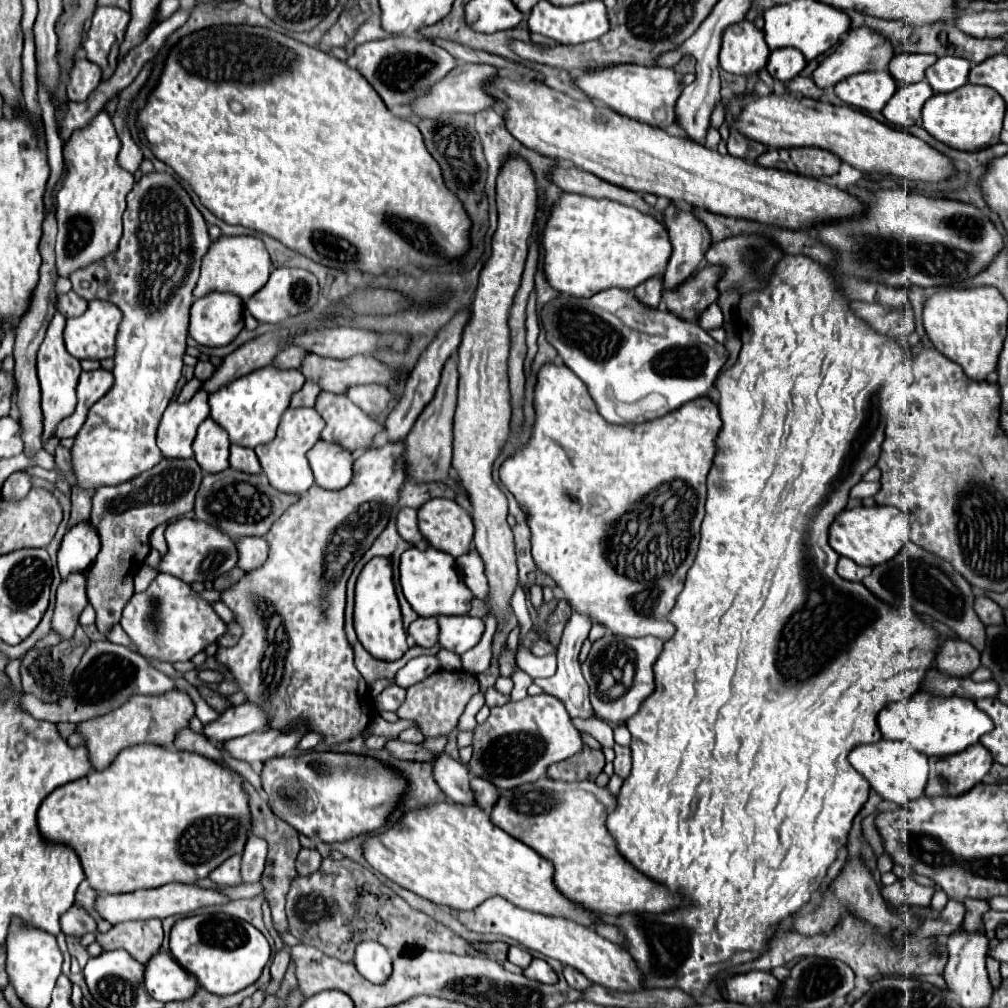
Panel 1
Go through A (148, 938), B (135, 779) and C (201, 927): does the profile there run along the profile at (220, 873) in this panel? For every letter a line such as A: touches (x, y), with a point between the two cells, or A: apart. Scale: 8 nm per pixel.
A: apart
B: touches (222, 862)
C: apart

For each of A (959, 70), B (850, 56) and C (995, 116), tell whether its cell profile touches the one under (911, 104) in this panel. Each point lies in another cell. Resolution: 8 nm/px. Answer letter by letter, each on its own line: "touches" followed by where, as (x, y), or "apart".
A: touches (930, 85)
B: apart
C: touches (924, 105)

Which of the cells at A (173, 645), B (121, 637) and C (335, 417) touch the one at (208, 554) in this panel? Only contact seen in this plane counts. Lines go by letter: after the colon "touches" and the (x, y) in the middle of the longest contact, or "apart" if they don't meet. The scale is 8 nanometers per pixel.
A: touches (174, 576)
B: apart
C: apart

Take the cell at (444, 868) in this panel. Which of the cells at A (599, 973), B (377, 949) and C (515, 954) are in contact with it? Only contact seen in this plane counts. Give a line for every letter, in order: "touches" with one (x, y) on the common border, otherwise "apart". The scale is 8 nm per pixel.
A: touches (520, 908)
B: apart
C: apart

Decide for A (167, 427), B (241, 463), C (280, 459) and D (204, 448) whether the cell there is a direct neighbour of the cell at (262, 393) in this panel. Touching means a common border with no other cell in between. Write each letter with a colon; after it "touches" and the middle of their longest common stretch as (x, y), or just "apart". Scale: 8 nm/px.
A: touches (208, 405)
B: touches (242, 446)
C: touches (275, 430)
D: touches (221, 427)

